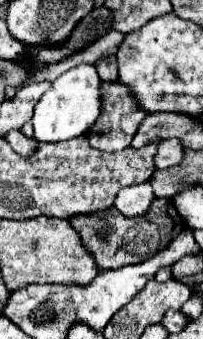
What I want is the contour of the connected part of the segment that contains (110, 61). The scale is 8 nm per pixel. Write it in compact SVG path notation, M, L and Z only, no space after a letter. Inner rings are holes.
M105 56L105 58L97 60L95 66L97 66L101 80L105 80L105 82L117 80L117 58L115 56Z

